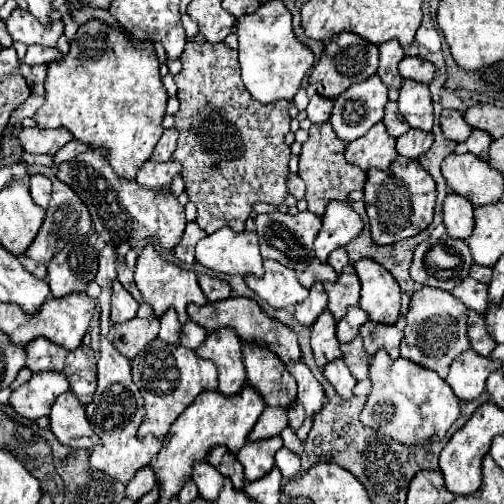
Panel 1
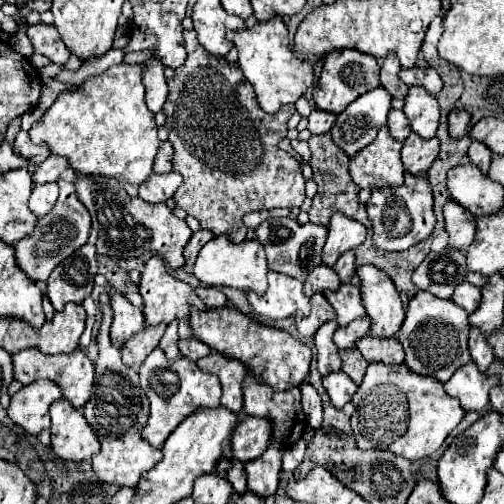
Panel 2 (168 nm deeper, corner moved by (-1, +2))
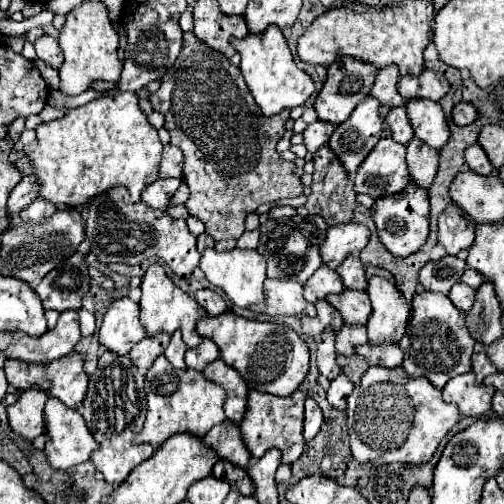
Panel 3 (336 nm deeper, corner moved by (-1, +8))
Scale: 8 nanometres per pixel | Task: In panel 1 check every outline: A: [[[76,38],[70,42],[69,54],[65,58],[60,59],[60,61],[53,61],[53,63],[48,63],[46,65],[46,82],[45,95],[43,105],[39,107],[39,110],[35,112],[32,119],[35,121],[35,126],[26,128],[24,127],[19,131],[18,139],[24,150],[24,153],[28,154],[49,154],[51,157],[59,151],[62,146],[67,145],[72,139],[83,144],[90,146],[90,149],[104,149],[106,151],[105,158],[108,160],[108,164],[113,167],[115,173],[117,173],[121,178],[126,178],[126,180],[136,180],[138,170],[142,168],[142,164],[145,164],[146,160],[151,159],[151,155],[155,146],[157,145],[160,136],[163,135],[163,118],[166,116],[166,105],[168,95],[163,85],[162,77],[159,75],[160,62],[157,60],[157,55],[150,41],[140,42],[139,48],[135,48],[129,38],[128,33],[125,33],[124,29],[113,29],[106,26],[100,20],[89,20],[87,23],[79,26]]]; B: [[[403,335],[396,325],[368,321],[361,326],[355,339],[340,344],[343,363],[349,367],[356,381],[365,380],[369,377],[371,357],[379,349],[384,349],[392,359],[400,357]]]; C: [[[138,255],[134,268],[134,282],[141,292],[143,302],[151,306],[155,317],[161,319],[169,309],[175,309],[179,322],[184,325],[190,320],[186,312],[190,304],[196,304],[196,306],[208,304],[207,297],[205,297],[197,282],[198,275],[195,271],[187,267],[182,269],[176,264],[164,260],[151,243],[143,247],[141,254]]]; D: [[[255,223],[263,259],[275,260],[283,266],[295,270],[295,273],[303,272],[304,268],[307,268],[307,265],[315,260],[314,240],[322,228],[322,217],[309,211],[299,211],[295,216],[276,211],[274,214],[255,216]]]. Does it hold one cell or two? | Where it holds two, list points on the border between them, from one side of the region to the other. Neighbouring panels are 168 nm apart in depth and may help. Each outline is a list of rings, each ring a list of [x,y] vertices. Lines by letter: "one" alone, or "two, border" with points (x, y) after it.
A: two, border (35, 126), (40, 128), (63, 127), (72, 138)
B: two, border (358, 334), (362, 340), (363, 349), (370, 358)
C: one
D: one

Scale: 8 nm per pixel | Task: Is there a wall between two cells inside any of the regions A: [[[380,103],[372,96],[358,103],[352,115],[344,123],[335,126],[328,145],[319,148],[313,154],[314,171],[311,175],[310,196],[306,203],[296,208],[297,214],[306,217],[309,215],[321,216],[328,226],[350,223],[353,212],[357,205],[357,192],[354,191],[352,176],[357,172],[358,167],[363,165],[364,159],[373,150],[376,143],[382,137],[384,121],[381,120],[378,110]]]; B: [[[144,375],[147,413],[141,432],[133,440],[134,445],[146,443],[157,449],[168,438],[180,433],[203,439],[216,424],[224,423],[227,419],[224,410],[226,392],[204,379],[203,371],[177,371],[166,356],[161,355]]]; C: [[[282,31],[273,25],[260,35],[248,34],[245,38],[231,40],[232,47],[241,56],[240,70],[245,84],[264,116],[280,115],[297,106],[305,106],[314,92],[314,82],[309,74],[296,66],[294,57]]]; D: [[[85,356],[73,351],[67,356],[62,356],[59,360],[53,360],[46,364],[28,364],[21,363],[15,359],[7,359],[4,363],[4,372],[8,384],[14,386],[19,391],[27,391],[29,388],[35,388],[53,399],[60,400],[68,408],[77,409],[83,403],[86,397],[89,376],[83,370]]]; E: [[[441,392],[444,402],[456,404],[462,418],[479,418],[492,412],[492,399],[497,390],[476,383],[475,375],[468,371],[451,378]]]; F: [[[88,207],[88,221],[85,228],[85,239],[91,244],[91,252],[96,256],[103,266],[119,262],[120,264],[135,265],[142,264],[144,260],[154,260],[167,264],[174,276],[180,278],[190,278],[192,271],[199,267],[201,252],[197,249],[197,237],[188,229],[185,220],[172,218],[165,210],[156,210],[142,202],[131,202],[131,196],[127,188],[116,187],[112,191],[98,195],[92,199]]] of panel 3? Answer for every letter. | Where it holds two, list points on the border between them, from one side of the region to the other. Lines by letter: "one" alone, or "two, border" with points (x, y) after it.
A: two, border (328, 145), (340, 162), (340, 165), (351, 176)
B: one
C: one
D: one
E: one
F: one

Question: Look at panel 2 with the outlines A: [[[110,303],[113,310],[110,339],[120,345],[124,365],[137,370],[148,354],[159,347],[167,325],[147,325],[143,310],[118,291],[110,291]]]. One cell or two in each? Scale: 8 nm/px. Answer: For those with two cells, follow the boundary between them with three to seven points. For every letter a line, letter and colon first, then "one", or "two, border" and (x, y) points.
A: two, border (146, 324), (132, 335), (119, 344)

